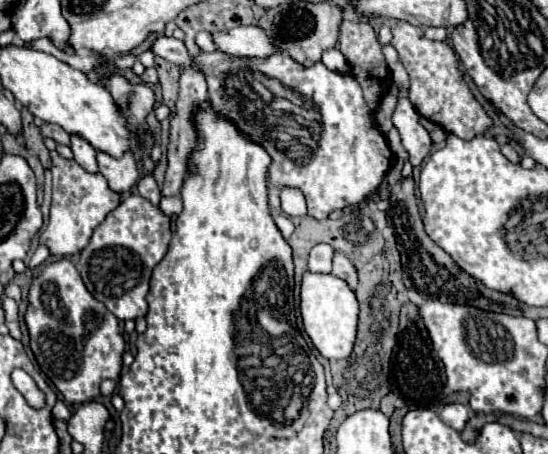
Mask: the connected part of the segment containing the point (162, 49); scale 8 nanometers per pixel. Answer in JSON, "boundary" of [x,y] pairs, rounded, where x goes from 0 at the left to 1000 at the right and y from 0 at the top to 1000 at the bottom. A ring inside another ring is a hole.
{"boundary":[[[294,75],[283,88],[283,97],[279,97],[276,110],[279,110],[283,123],[294,123],[294,128],[323,141],[323,145],[345,145],[349,141],[349,128],[341,123],[338,97],[330,88],[323,88],[323,84],[312,84],[312,79]]]}

